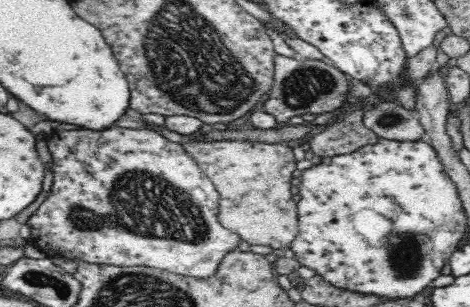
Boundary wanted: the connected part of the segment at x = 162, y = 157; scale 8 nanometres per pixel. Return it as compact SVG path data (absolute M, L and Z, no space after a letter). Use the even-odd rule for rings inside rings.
M117 126L107 130L61 130L49 138L47 146L55 174L51 192L45 202L33 214L25 214L21 222L31 230L31 244L49 256L93 266L145 266L193 280L211 280L219 274L225 256L239 250L239 242L243 242L241 236L227 230L219 220L221 192L215 182L203 174L199 158L189 154L185 146L169 142L151 130Z

